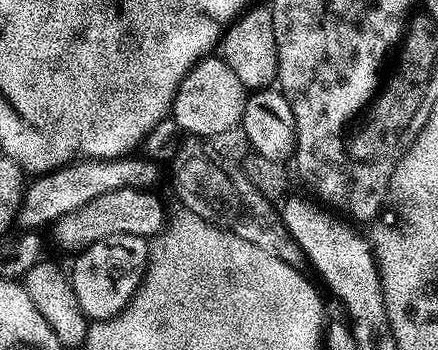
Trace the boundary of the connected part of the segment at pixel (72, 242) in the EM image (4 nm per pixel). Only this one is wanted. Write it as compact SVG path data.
M133 188L110 190L106 194L98 194L98 198L90 198L85 205L70 210L56 219L51 225L50 233L56 244L64 252L78 254L94 242L106 238L110 234L134 234L150 238L161 231L166 220L164 208L156 197L155 191L139 192Z

